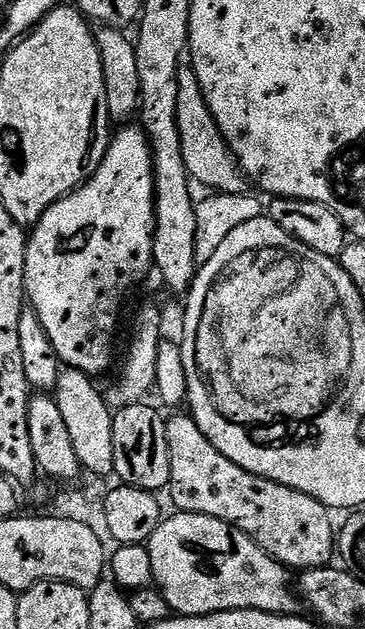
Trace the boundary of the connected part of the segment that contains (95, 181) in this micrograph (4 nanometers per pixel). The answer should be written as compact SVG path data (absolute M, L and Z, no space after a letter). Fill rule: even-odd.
M121 126L121 128L112 133L111 139L109 141L109 148L105 152L105 157L103 162L95 170L95 174L90 176L80 188L76 188L73 192L69 192L65 195L59 202L55 202L49 209L43 214L43 218L39 218L39 222L34 224L31 231L27 236L27 254L25 255L25 295L27 297L28 303L34 310L39 314L39 322L43 322L43 330L47 330L47 338L51 338L51 346L55 346L55 354L59 354L62 365L65 368L78 368L81 372L87 372L90 376L97 378L100 377L100 372L105 372L113 364L113 343L117 340L117 323L121 320L121 307L125 304L125 295L144 278L148 272L152 273L154 271L153 266L153 231L155 230L155 190L153 189L153 151L149 145L149 140L145 137L145 129L140 126L134 126L134 128L125 128L129 126Z

